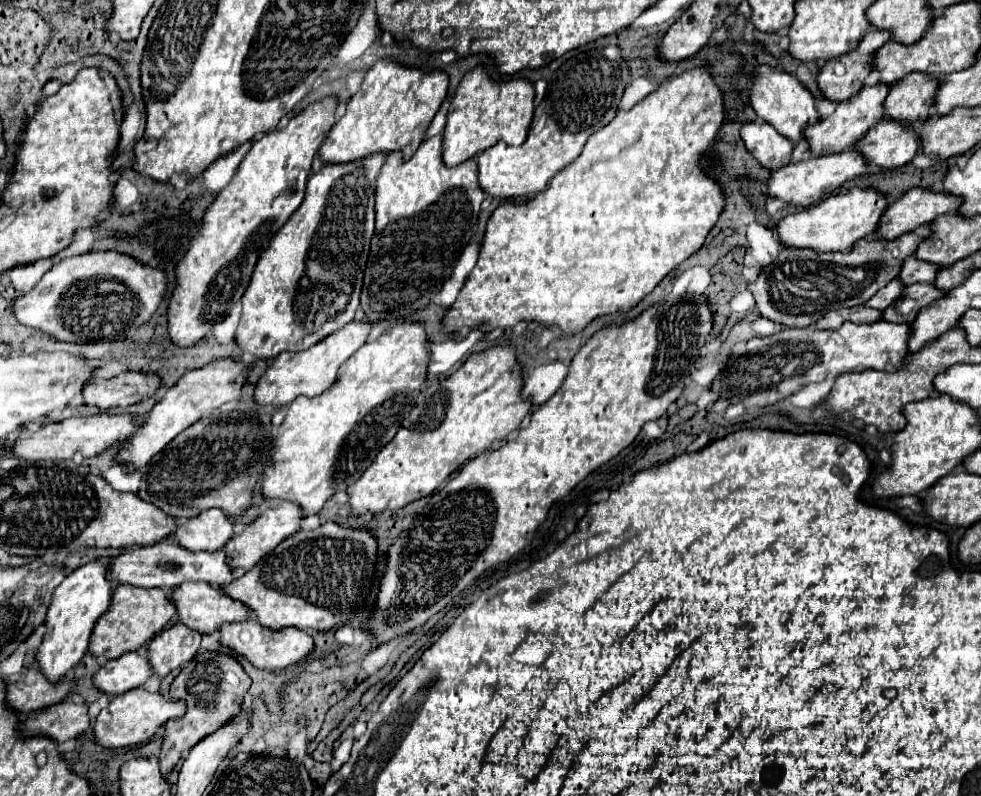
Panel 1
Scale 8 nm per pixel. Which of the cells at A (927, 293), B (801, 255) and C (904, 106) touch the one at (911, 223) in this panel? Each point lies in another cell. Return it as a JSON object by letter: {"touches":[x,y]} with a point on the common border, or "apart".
{"A":"apart","B":{"touches":[897,236]},"C":"apart"}

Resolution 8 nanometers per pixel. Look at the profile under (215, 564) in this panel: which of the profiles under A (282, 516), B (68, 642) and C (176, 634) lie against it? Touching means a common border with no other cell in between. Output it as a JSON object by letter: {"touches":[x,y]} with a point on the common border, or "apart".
{"A":{"touches":[227,558]},"B":{"touches":[107,574]},"C":"apart"}

